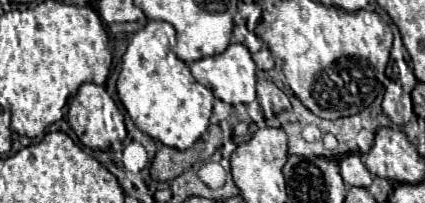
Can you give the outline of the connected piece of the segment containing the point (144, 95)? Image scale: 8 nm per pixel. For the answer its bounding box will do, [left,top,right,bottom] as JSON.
[116,21,214,151]

